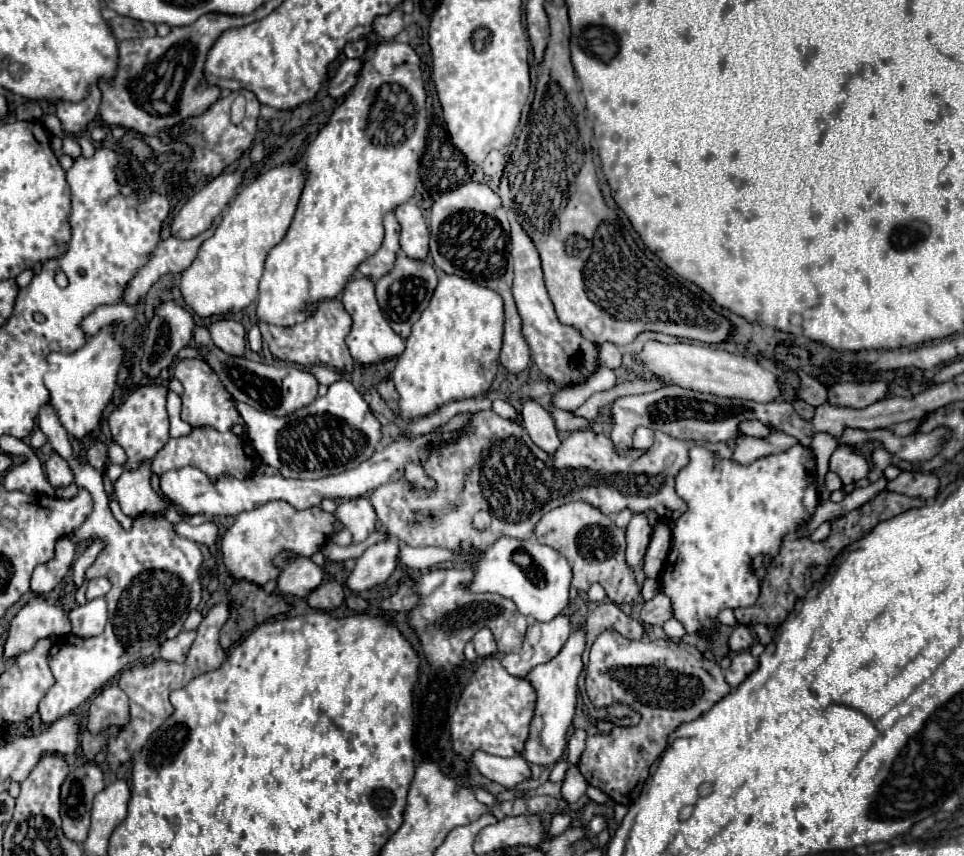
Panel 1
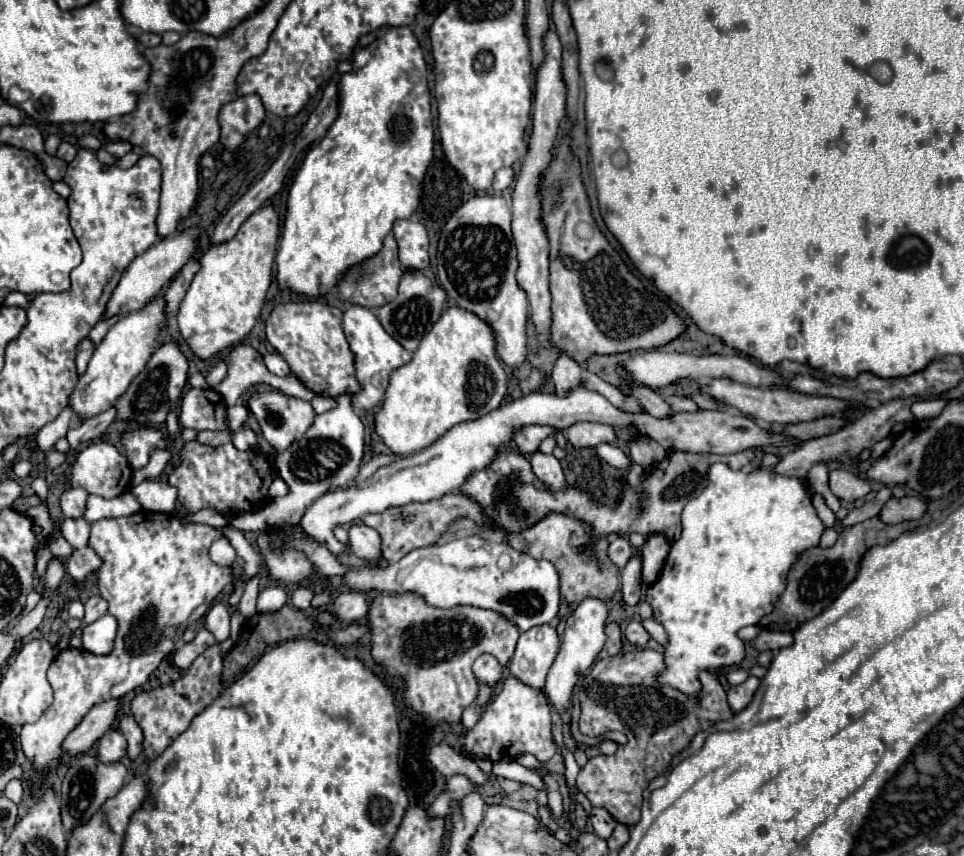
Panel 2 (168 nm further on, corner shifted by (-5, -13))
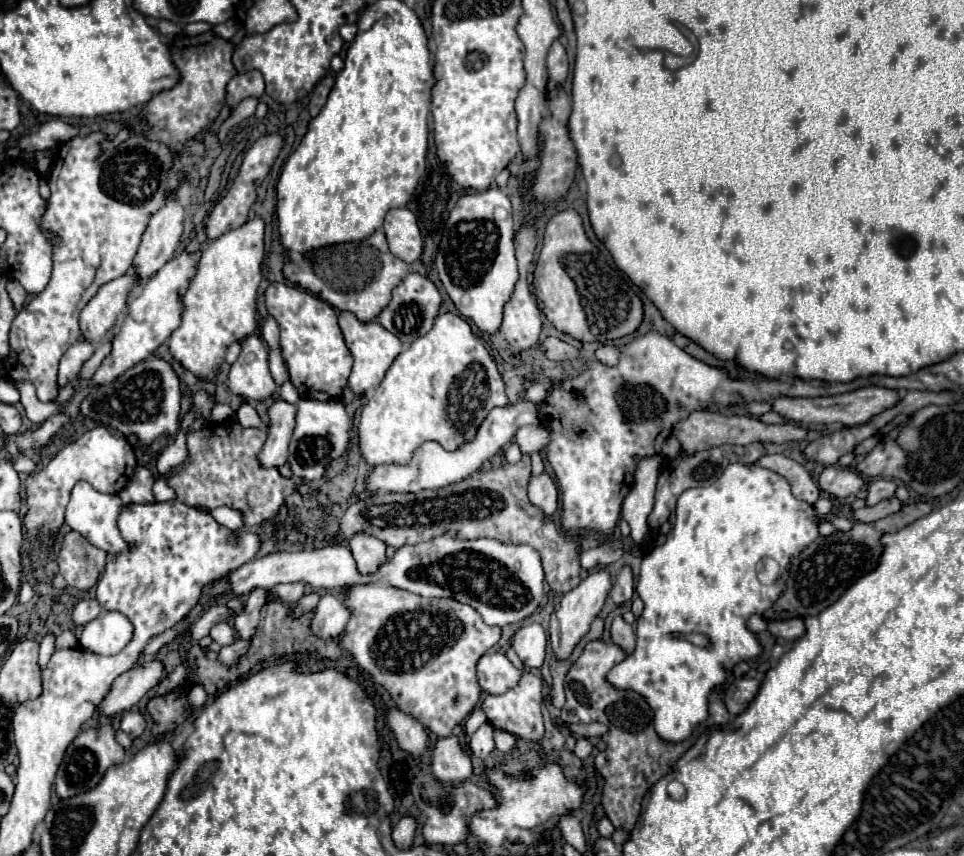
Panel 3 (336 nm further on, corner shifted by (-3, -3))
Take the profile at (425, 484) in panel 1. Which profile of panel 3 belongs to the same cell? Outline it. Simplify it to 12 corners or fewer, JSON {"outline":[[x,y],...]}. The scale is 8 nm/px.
{"outline":[[530,456],[438,490],[352,502],[330,544],[446,532],[528,544],[548,586],[588,572],[528,502]]}

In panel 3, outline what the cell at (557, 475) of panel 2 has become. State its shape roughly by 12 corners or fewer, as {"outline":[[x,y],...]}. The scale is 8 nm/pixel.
{"outline":[[544,472],[530,478],[530,504],[548,518],[558,508],[556,482]]}

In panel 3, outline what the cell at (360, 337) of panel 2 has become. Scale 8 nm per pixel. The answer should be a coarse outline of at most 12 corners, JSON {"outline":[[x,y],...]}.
{"outline":[[338,314],[354,368],[344,402],[382,382],[402,342],[378,322]]}

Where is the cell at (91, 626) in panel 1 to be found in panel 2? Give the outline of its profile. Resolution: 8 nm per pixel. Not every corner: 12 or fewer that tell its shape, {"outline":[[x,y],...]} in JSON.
{"outline":[[104,614],[82,630],[82,646],[108,654],[116,636],[116,618]]}

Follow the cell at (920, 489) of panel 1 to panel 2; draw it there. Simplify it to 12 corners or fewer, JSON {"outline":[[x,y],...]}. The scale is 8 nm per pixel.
{"outline":[[916,496],[890,498],[880,518],[886,524],[918,520],[928,510]]}

